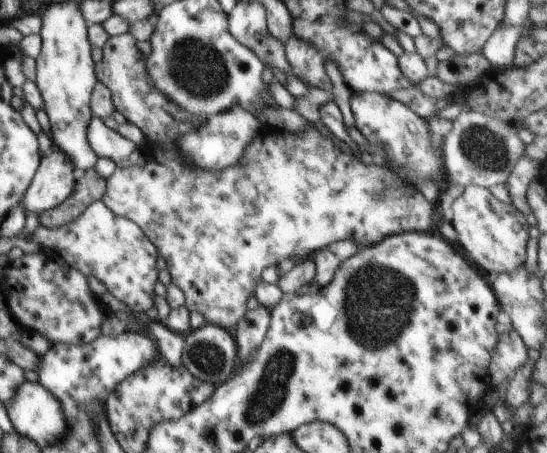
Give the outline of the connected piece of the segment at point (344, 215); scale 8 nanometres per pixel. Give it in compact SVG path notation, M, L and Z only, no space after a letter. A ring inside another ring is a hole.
M122 33L121 35L111 36L102 48L102 58L95 63L95 75L98 81L105 84L111 90L111 99L115 110L120 112L127 122L131 122L146 133L147 138L154 140L152 158L146 161L142 166L115 168L114 173L107 179L107 191L104 193L102 200L104 204L114 212L114 214L127 218L135 222L150 239L150 242L157 248L160 256L164 258L167 264L167 271L171 274L172 283L174 283L185 294L185 305L189 312L200 312L206 322L221 326L228 330L234 330L237 322L243 318L248 309L246 302L248 298L255 294L257 284L262 280L261 274L266 267L274 267L286 258L292 258L296 262L306 260L314 256L319 250L327 247L329 244L338 241L354 241L360 247L376 245L385 237L407 233L410 231L428 232L434 231L435 222L438 218L439 207L431 204L421 192L414 192L406 186L403 178L396 178L397 174L389 169L383 161L376 160L373 164L365 164L360 159L360 155L345 152L337 146L334 141L322 135L316 123L310 123L307 129L302 133L291 133L290 131L275 131L264 129L258 133L247 145L243 155L238 163L227 166L222 170L211 171L200 168L185 158L179 151L179 140L186 132L194 131L203 127L208 118L206 116L198 117L192 113L184 112L175 102L172 102L163 92L160 92L149 77L145 62L145 56L136 47L136 39L131 33Z

